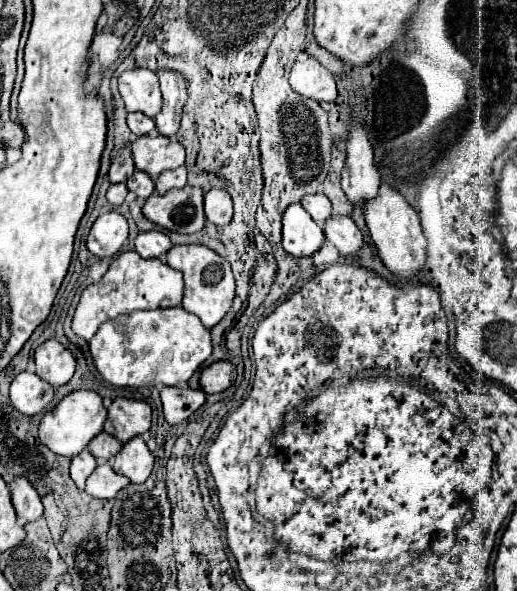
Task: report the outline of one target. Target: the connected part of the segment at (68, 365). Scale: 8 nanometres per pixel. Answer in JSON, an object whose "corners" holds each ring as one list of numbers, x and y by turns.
{"corners":[[49,339,35,349,37,375,55,389,65,385,75,373,75,355,57,339]]}

